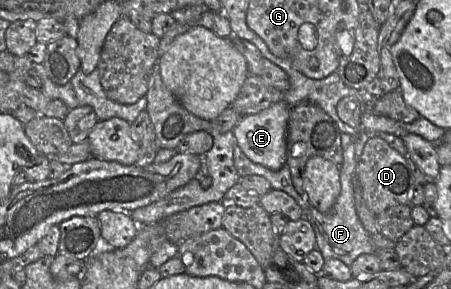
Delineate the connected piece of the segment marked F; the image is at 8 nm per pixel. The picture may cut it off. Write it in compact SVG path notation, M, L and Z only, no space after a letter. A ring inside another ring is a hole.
M360 132L344 150L343 163L340 168L341 193L330 213L322 213L307 200L309 209L304 210L304 219L311 222L316 234L316 249L325 259L336 258L351 266L354 260L362 254L375 254L377 247L371 240L370 234L363 227L355 208L355 186L357 161L367 139L378 132Z

